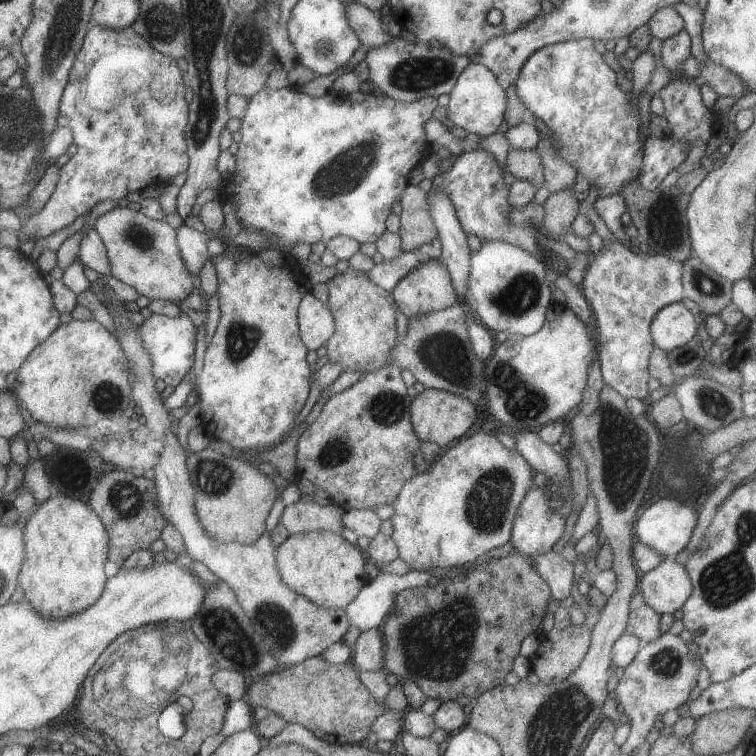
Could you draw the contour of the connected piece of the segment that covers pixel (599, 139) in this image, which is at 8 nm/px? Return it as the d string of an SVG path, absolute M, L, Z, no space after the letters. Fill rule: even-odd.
M593 38L557 42L535 50L523 64L515 85L519 98L552 130L554 146L577 170L579 182L598 186L603 197L619 193L622 185L638 178L645 144L638 136L638 108L630 106L632 92L626 95L619 88L616 73L594 49Z

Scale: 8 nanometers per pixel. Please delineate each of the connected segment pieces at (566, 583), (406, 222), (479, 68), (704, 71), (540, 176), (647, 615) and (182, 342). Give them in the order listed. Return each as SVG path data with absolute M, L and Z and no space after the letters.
M554 551L540 553L532 558L533 567L548 583L551 594L559 602L572 592L574 581L574 565L564 555Z
M408 185L401 196L401 229L404 252L414 251L426 243L438 241L434 219L431 217L428 193L419 185Z
M468 65L458 77L450 92L450 102L447 106L447 124L460 126L469 133L479 137L493 135L503 129L500 124L505 119L507 107L507 92L500 86L494 73L484 65Z
M708 61L700 64L701 84L708 84L719 96L736 96L738 99L747 94L747 86L735 72L728 70L718 62Z
M537 147L525 151L511 148L507 170L517 179L529 180L537 190L545 183L544 165Z
M643 591L631 598L629 621L625 632L635 634L645 644L661 635L659 615L643 597Z
M151 313L139 327L139 337L143 347L151 356L152 374L155 380L164 380L169 385L176 386L185 375L197 365L194 356L196 350L197 328L190 317L168 317Z

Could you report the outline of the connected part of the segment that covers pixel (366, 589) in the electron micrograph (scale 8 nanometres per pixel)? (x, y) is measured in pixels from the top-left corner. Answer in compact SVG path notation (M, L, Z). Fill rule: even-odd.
M381 570L376 578L369 580L354 597L354 600L345 608L347 618L352 626L357 626L360 631L365 631L367 628L378 627L381 628L385 617L395 605L397 596L406 589L411 589L417 586L424 586L428 584L430 575L426 571L409 571L404 575L396 575L385 570Z

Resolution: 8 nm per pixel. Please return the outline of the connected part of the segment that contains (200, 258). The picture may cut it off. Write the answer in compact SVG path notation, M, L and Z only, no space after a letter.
M184 224L180 225L176 232L180 254L190 274L199 276L202 268L205 267L207 260L210 258L208 254L210 236Z

